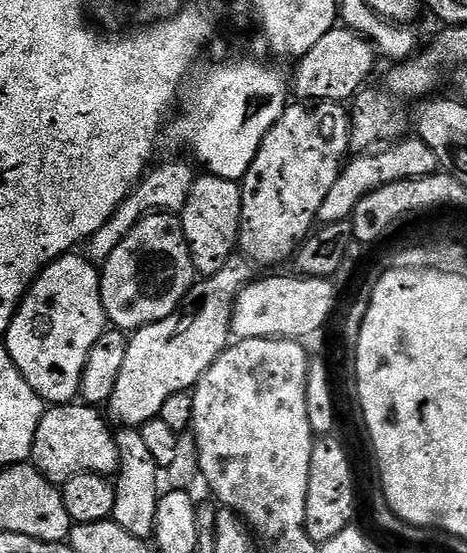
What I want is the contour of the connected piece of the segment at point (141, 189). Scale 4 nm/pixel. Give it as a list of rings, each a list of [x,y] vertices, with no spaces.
[[[159,162],[137,183],[136,188],[125,197],[123,204],[119,204],[119,208],[113,213],[111,220],[107,220],[107,224],[103,224],[103,228],[99,228],[99,232],[91,235],[87,243],[87,249],[89,249],[87,257],[90,262],[104,264],[111,256],[111,252],[115,252],[115,248],[119,248],[119,244],[123,244],[123,240],[135,228],[135,224],[146,218],[147,215],[158,212],[180,215],[193,187],[195,171],[185,162]]]

